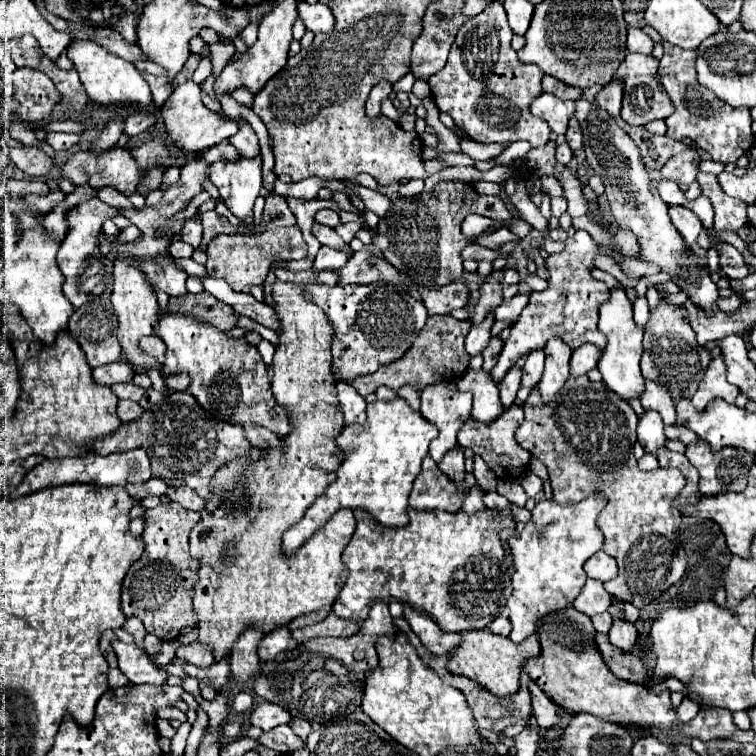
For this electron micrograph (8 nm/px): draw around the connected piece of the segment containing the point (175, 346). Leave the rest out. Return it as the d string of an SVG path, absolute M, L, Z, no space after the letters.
M162 313L154 333L162 337L168 347L162 375L188 373L192 377L188 391L212 417L238 425L262 425L278 437L290 433L288 411L274 399L268 367L258 349L246 339L232 339L214 325L182 313Z

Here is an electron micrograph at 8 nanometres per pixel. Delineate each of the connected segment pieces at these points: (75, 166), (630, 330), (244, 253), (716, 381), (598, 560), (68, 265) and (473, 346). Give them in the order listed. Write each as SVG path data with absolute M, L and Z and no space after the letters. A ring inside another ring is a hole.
M112 147L106 153L78 151L68 157L62 167L62 175L68 177L74 185L82 185L84 181L92 189L114 187L124 195L132 195L138 189L138 165L132 159L128 149Z
M622 285L610 289L608 301L600 305L600 331L608 337L608 345L602 353L602 359L598 363L598 369L602 373L604 383L608 389L618 393L624 399L638 397L644 391L644 377L640 373L640 355L642 355L642 335L644 327L636 325L632 319L632 301L626 295L626 289Z
M280 227L272 233L256 235L216 235L206 247L206 269L210 277L224 279L234 291L246 289L246 285L262 285L262 271L270 269L272 261L292 261L306 257L306 243L298 227Z
M714 357L704 373L704 379L698 385L698 391L692 397L692 403L698 411L704 411L706 403L710 399L724 399L728 403L734 403L738 397L738 389L726 381L726 363L722 357Z
M598 551L596 555L592 555L586 565L584 565L584 571L590 579L596 579L596 581L610 581L618 575L618 567L616 567L616 561L614 557L608 557L604 551Z
M98 197L80 203L66 213L66 223L68 223L68 233L64 237L64 243L58 249L58 267L64 275L64 285L62 293L68 297L68 301L74 307L80 307L88 303L92 297L98 295L110 295L112 293L112 269L114 263L112 259L104 257L98 249L98 239L102 235L102 225L106 219L114 219L118 215L116 207L106 205Z
M488 311L486 319L480 323L480 325L472 325L468 337L466 337L466 351L470 355L478 355L486 349L488 341L490 341L490 329L492 329L492 323L494 323L494 311Z

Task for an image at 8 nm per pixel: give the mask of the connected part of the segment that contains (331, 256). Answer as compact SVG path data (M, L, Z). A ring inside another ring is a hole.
M320 247L316 259L314 259L314 269L340 269L348 261L348 251L340 249L330 249L330 247Z

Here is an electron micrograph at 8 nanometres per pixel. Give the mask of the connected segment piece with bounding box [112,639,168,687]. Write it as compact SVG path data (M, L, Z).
M118 639L112 641L112 647L118 657L118 667L128 677L130 683L134 683L134 685L150 683L156 687L166 683L168 673L164 669L156 669L140 647L136 647L132 643L122 643Z

